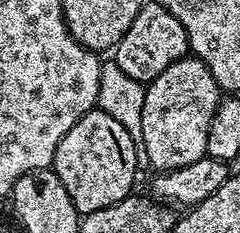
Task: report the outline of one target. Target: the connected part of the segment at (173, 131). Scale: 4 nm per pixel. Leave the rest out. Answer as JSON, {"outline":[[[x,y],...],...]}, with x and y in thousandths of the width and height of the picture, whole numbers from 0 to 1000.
{"outline":[[[796,232],[721,266],[721,283],[688,283],[654,335],[625,343],[588,476],[592,635],[617,648],[625,717],[700,738],[863,665],[871,524],[888,524],[917,425],[921,382],[888,318],[871,318],[871,283]]]}

